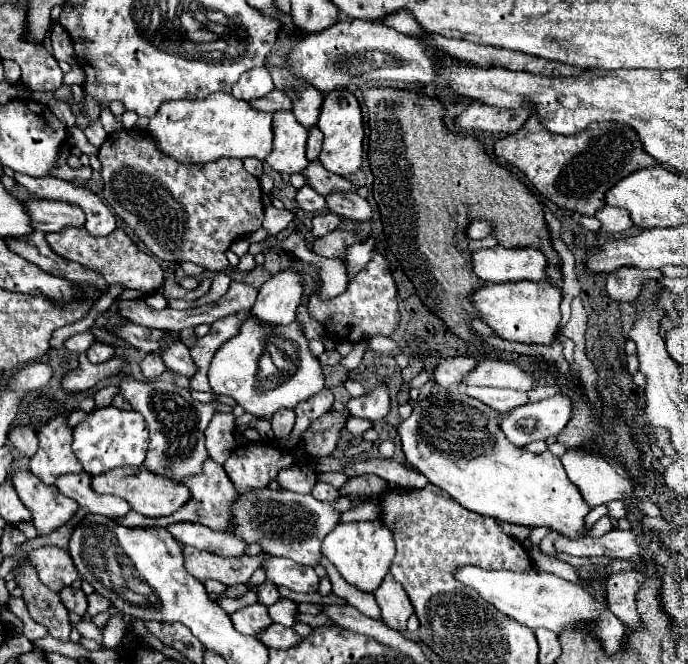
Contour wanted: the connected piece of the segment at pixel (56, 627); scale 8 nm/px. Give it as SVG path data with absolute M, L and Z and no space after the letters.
M25 561L19 569L17 569L17 579L19 579L19 587L23 589L23 599L29 607L31 617L45 625L49 629L49 635L67 641L69 639L69 631L71 631L71 621L69 621L69 613L65 609L65 605L59 601L59 595L53 593L51 589L47 589L33 565L29 561Z

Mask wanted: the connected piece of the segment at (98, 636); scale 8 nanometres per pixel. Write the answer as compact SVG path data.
M83 621L77 624L72 624L72 626L77 628L81 637L93 639L102 647L102 631L92 622Z

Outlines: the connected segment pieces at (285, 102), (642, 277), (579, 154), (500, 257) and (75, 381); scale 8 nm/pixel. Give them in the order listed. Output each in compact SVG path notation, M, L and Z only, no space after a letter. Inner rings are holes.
M273 89L269 95L257 99L257 101L247 101L253 109L263 111L263 113L275 113L275 111L283 111L283 109L291 109L291 101L287 95L283 95L281 91Z
M615 269L607 275L607 295L615 301L627 301L631 303L639 293L641 285L645 285L647 279L659 279L659 271L643 271L643 269Z
M531 115L517 133L499 139L493 151L499 159L517 167L543 197L561 209L579 211L581 215L595 215L605 205L605 193L629 173L657 165L657 161L643 151L635 131L627 125L593 123L583 133L565 137L549 133L539 123L537 115Z
M479 249L473 253L473 271L481 281L543 281L547 259L537 249Z
M85 353L79 355L81 359L81 367L75 369L75 371L69 371L65 377L63 377L63 387L71 393L77 393L77 391L87 391L91 389L95 383L99 383L101 379L109 377L109 375L115 375L121 371L123 367L123 359L119 357L113 357L101 365L93 365L87 361Z

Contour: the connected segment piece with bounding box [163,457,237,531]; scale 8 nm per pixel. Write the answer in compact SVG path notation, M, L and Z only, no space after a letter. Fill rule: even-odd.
M209 457L209 461L205 461L201 473L197 473L197 477L187 477L185 481L181 481L187 489L191 489L193 497L173 515L163 517L165 525L169 523L177 523L177 521L193 521L193 523L201 523L207 525L215 531L225 531L229 527L229 517L231 517L231 503L237 497L237 489L235 485L229 481L227 473L223 471L223 465L219 465L217 461L213 461Z

